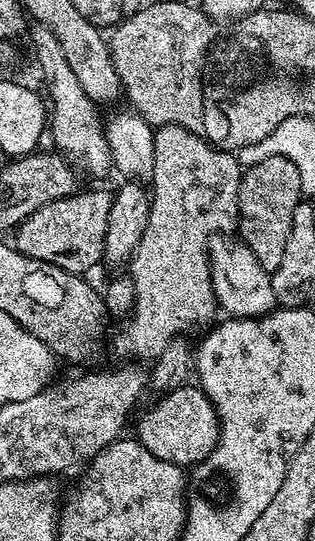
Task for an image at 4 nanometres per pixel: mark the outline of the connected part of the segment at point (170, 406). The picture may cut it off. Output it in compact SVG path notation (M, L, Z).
M200 387L189 388L172 389L171 392L158 396L157 402L142 415L141 422L137 425L137 433L135 433L136 440L140 441L143 447L147 447L147 451L151 451L151 455L182 467L195 466L207 455L211 455L221 434L221 422L218 421L215 407L209 402L207 394Z

